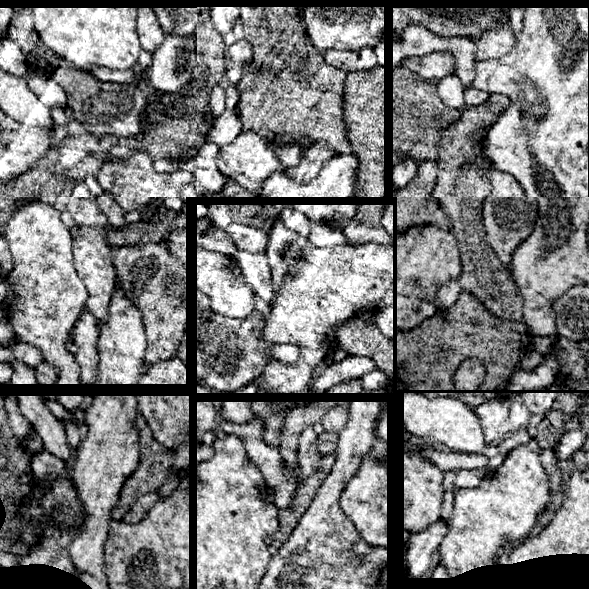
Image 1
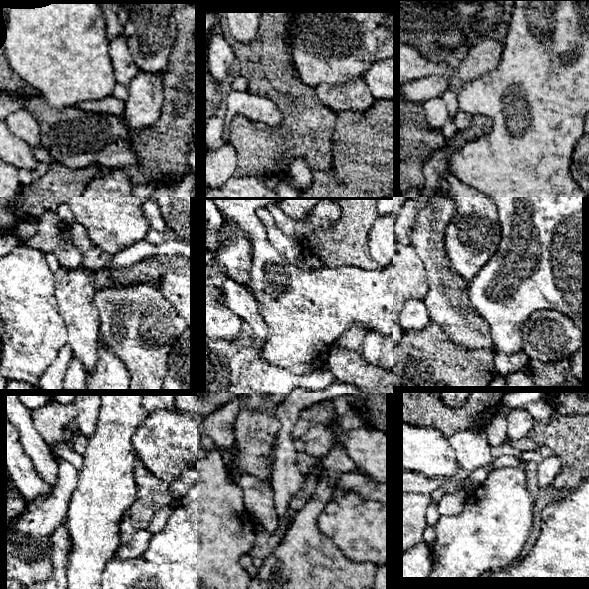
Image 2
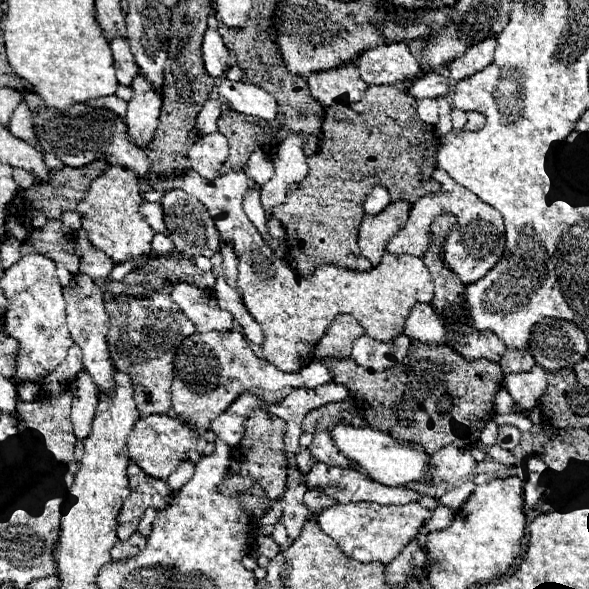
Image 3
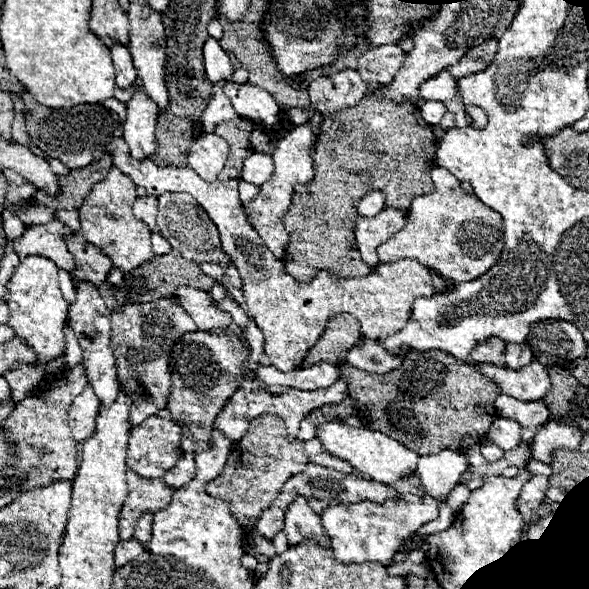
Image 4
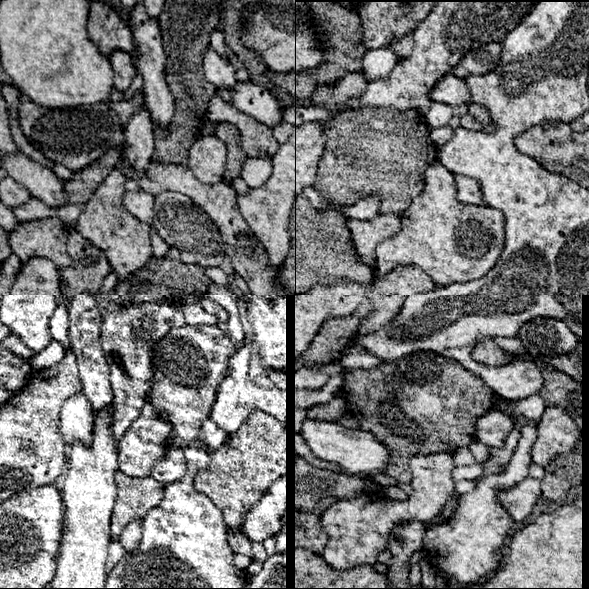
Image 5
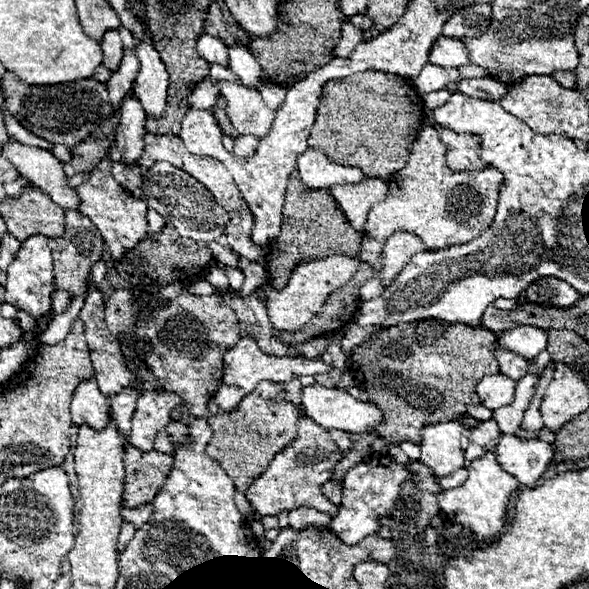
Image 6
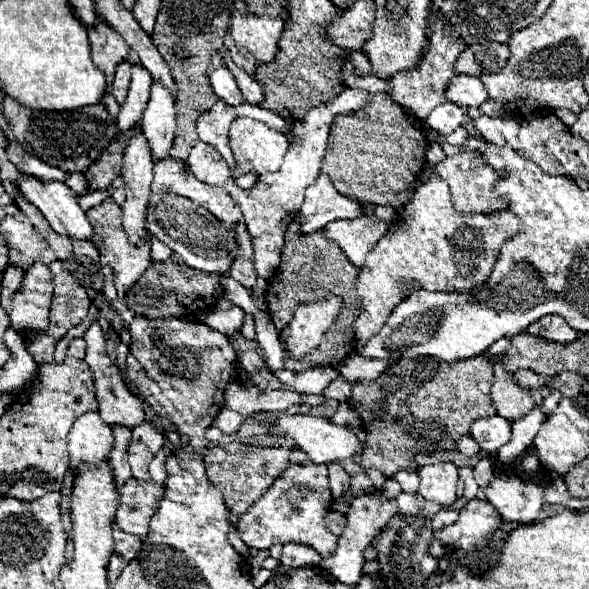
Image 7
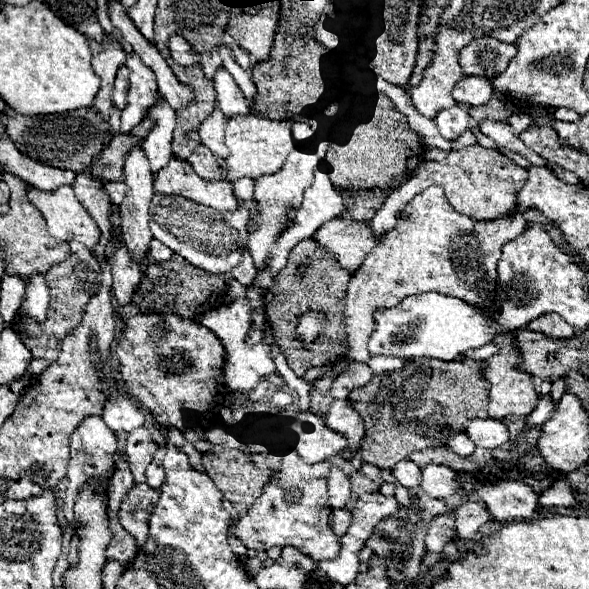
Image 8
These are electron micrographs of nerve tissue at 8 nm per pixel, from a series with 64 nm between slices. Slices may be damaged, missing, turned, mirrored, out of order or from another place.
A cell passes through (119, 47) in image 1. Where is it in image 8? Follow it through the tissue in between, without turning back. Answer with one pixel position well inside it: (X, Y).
(41, 67)

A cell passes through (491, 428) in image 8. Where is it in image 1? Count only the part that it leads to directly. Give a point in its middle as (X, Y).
(538, 399)

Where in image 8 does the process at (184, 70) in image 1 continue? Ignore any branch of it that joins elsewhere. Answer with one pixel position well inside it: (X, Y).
(135, 211)

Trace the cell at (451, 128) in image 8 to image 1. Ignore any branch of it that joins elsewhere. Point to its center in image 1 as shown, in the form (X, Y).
(451, 91)

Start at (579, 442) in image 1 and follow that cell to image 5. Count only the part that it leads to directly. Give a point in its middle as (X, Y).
(519, 503)

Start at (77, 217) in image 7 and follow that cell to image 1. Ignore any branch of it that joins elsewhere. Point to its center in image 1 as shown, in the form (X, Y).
(12, 94)

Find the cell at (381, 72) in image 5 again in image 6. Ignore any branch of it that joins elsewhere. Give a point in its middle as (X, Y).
(363, 22)

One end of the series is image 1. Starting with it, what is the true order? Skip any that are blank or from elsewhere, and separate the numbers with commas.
1, 2, 3, 4, 5, 6, 7, 8

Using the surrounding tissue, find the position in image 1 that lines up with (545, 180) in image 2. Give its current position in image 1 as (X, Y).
(559, 159)

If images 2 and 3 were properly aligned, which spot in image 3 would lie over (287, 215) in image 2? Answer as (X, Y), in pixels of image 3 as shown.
(278, 212)

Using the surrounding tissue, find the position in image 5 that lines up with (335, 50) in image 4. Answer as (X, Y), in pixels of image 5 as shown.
(336, 51)

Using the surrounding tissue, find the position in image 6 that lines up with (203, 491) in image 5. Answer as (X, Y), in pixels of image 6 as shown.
(215, 463)

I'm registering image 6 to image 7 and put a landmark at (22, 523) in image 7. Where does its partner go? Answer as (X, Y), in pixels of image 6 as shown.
(26, 499)

